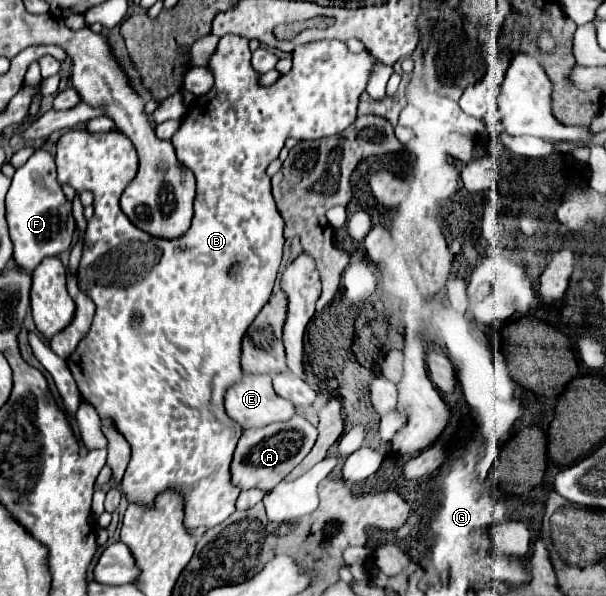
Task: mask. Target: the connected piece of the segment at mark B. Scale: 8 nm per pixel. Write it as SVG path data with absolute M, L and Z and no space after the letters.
M227 34L227 36L223 36L219 40L219 44L217 44L217 48L211 54L209 64L207 64L207 68L211 70L213 80L215 80L213 88L207 94L195 98L189 104L189 110L187 110L187 114L185 114L185 118L181 122L181 128L173 136L173 146L177 150L177 156L181 160L181 164L187 166L195 174L195 180L197 180L197 196L195 196L193 202L194 214L191 226L183 236L179 236L175 240L155 238L155 236L139 230L121 212L119 205L121 192L133 180L133 176L138 170L138 156L135 154L135 148L133 148L131 140L125 134L121 134L119 130L117 132L107 132L107 134L93 134L93 132L87 132L85 128L75 128L75 130L65 132L57 142L55 164L57 164L59 184L61 186L69 184L77 192L89 190L89 192L93 192L93 198L95 198L93 200L95 214L87 222L87 230L85 230L85 236L83 236L83 256L81 256L81 262L79 262L79 268L77 268L77 280L79 280L79 288L93 298L97 310L95 310L95 318L93 318L93 324L91 324L87 336L79 342L75 352L67 358L67 366L69 366L69 370L71 370L75 382L77 382L77 388L81 392L81 400L91 404L97 410L97 414L101 416L101 420L111 420L115 430L119 430L119 434L125 436L125 440L131 446L131 462L129 462L125 478L121 482L121 492L125 494L127 502L143 506L143 508L151 508L155 504L155 498L161 494L163 488L175 490L175 492L179 492L183 496L183 504L185 504L185 508L183 508L185 510L185 520L183 522L187 522L187 528L197 528L197 526L211 528L211 526L221 524L227 516L231 516L235 512L235 500L239 496L239 488L235 488L231 484L231 480L229 480L229 464L231 464L235 444L237 444L239 436L243 434L243 430L239 428L239 424L235 424L225 414L223 396L225 396L227 388L233 386L235 382L239 382L239 378L243 376L241 366L239 366L241 338L243 338L249 324L255 320L255 316L259 314L259 310L265 306L265 302L271 296L271 290L273 290L273 284L275 284L275 278L277 278L277 270L279 270L279 264L281 264L281 256L283 256L283 242L285 242L285 238L283 238L285 222L283 222L283 218L281 218L281 214L279 214L279 210L275 206L273 196L271 196L271 182L269 182L269 176L265 174L265 170L279 156L279 152L283 148L283 142L289 136L297 138L297 140L315 140L315 138L339 134L341 130L351 126L355 122L359 94L365 90L367 76L369 76L373 64L377 62L367 52L361 52L361 54L351 52L347 48L347 44L339 42L339 40L319 40L319 42L309 42L309 44L297 46L292 52L292 57L293 68L291 68L291 72L281 76L281 82L275 82L271 86L263 86L263 84L257 82L259 76L255 74L255 68L251 66L249 40L233 36L233 34Z

